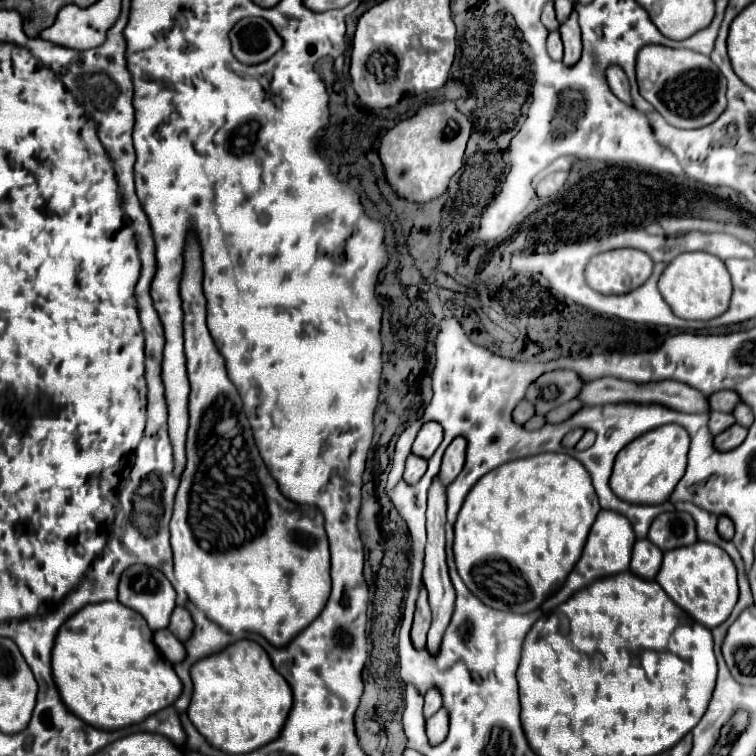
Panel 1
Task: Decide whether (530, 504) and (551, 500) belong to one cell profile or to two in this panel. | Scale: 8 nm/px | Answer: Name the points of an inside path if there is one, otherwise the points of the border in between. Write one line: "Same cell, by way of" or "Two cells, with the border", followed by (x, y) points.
Same cell, by way of (538, 502)

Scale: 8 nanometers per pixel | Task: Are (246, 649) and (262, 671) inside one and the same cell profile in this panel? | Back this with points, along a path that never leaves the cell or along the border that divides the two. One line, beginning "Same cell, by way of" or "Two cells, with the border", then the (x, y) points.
Same cell, by way of (256, 674)

